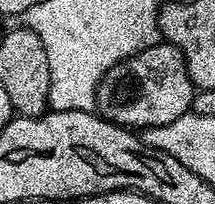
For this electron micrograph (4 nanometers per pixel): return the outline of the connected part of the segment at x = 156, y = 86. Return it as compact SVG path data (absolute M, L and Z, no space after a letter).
M163 40L157 46L142 50L134 58L127 58L109 68L109 72L99 81L95 104L98 113L108 122L128 128L146 128L169 124L188 113L196 93L197 88L191 82L183 53Z

